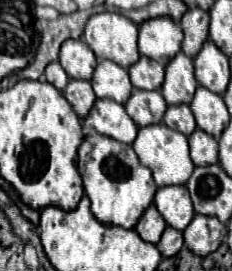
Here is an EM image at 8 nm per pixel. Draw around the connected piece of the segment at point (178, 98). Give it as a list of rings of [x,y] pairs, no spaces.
[[[178,52],[174,60],[166,66],[166,80],[162,84],[162,94],[170,106],[190,104],[198,82],[194,78],[194,64],[184,52]]]

